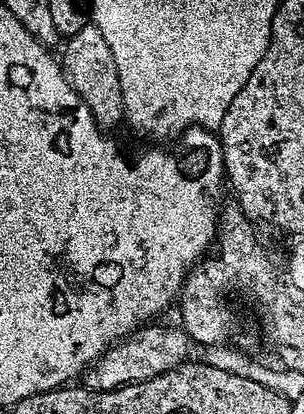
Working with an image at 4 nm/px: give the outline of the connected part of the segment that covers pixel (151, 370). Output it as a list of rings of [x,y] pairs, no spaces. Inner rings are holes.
[[[144,326],[137,332],[132,332],[111,345],[85,373],[86,387],[95,392],[105,390],[117,390],[126,384],[145,382],[149,378],[157,378],[169,370],[184,363],[193,349],[193,341],[182,327],[155,328],[156,326]]]

